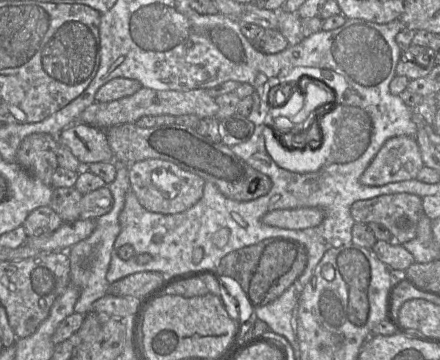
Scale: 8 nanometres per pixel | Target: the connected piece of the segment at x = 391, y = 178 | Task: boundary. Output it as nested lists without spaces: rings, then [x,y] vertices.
[[[412,136],[388,139],[360,177],[365,186],[383,186],[416,179],[424,166],[418,143]]]

